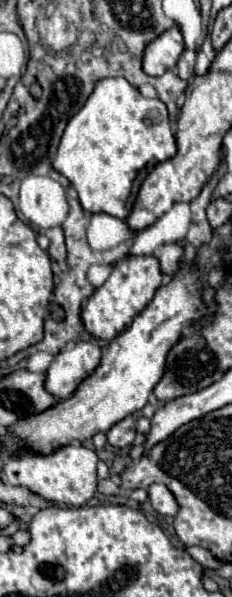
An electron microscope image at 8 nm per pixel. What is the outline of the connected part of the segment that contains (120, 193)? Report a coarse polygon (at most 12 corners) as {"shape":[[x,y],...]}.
{"shape":[[95,85],[53,167],[85,211],[125,219],[177,147],[165,103]]}

